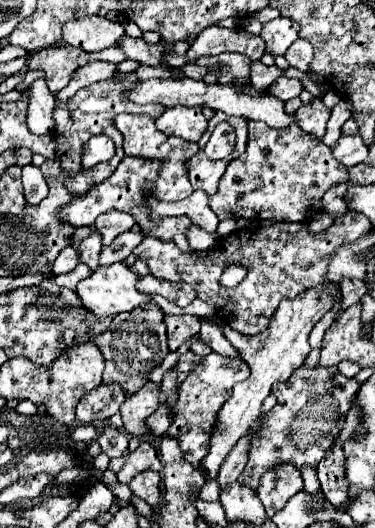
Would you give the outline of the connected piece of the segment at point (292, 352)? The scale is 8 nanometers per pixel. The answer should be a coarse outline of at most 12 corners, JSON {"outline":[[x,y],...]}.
{"outline":[[323,284],[281,300],[265,332],[225,338],[251,376],[217,416],[205,480],[259,420],[271,386],[303,366],[309,332],[335,304]]}

